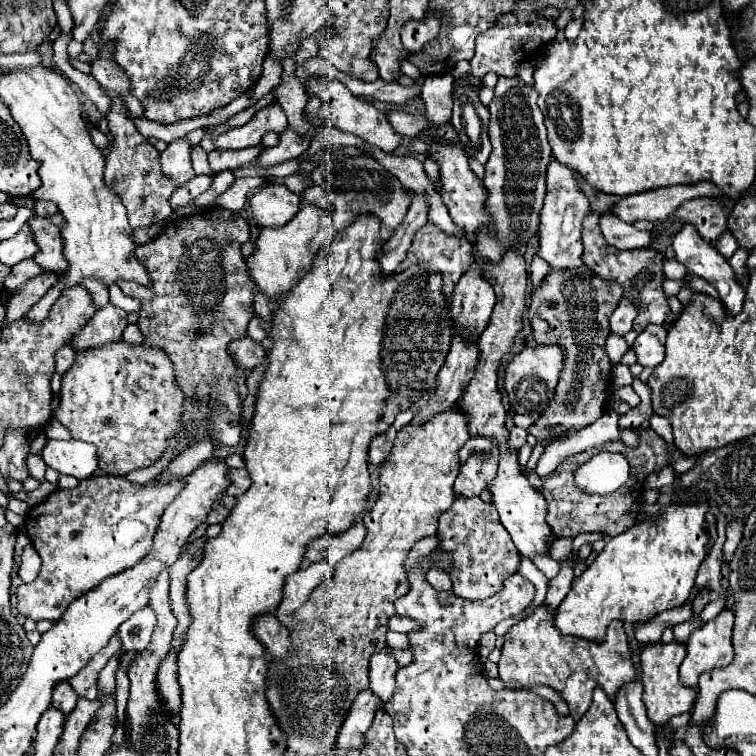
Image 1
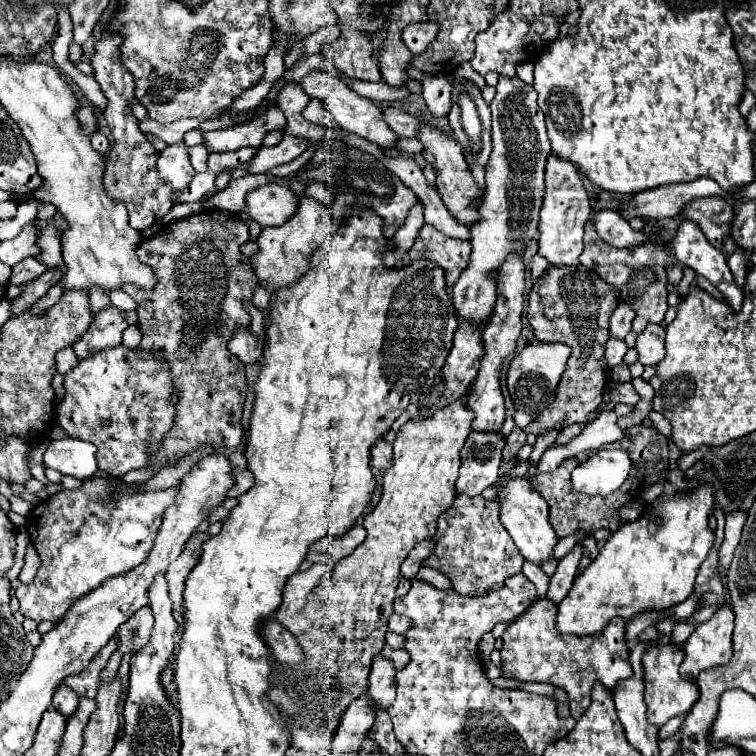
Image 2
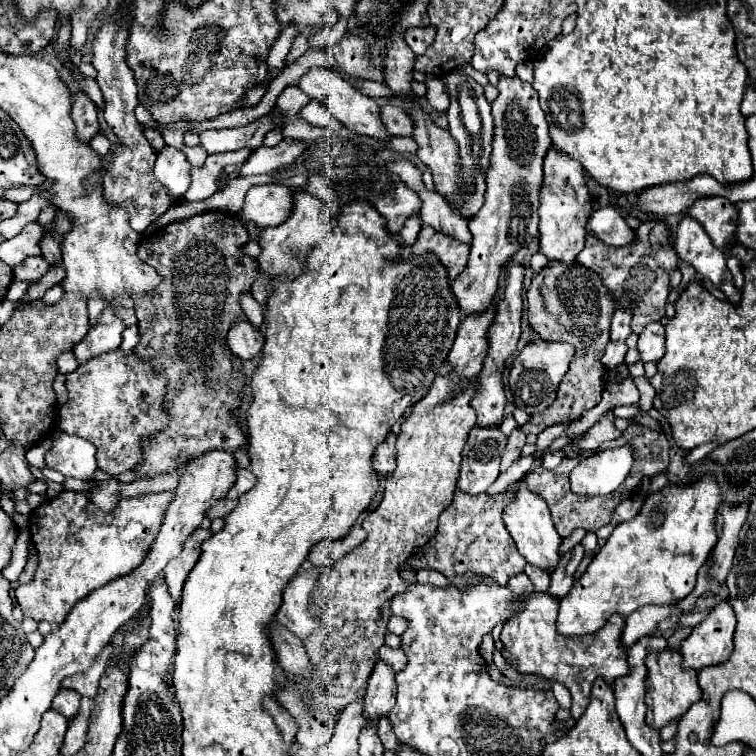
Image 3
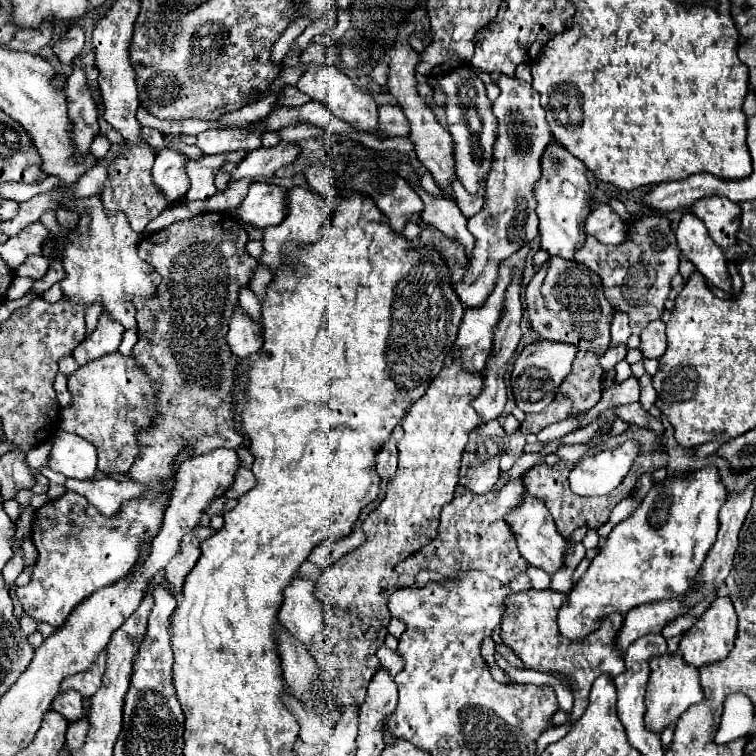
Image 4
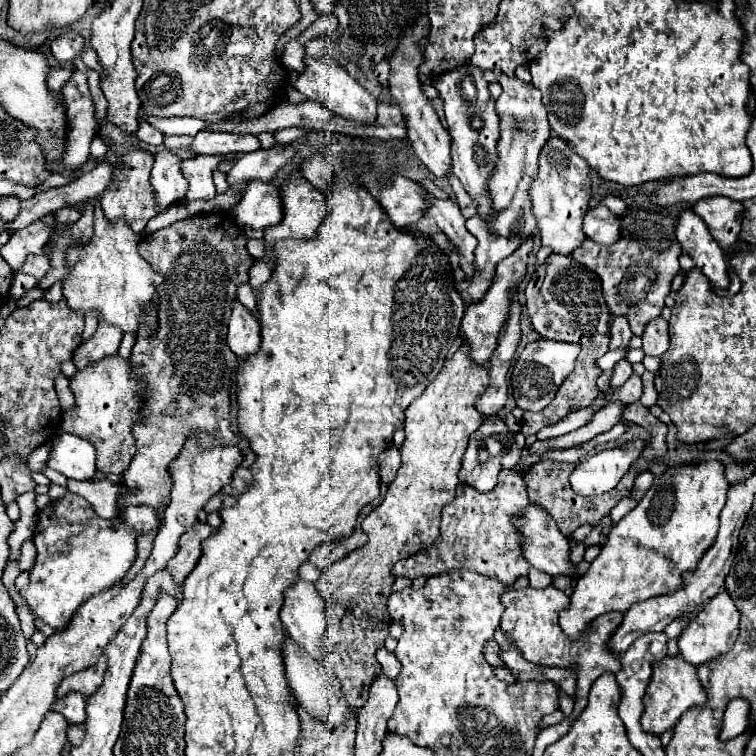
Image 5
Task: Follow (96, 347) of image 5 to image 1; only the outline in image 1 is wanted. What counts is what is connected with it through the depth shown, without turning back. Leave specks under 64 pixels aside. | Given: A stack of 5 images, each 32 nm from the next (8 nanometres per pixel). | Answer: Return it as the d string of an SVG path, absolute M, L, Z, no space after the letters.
M108 302L78 332L78 336L72 340L72 348L80 352L86 348L104 346L106 342L118 342L122 338L124 328L126 328L126 312Z

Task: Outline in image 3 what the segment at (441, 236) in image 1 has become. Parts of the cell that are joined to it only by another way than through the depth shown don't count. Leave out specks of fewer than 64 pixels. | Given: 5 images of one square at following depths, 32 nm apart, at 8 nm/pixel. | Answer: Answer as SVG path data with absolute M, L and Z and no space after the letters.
M422 226L420 234L418 234L418 240L414 242L414 246L408 250L410 256L418 256L418 254L432 254L440 260L442 266L446 266L448 270L448 278L450 282L458 278L458 274L466 268L466 262L468 262L468 254L470 254L470 246L460 242L460 240L454 240L454 238L448 238L446 234L434 230L432 226Z

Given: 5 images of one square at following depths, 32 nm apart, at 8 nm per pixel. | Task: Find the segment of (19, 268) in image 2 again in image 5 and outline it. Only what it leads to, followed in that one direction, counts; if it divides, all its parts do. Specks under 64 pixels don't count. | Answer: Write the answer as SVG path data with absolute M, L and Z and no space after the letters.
M42 254L42 256L30 256L30 258L26 258L26 262L22 264L20 272L30 274L36 280L40 280L48 272L48 256Z

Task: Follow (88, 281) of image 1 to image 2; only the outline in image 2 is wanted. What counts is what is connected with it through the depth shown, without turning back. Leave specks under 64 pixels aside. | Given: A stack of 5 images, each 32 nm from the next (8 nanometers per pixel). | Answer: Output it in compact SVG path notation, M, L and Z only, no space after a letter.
M90 286L88 294L90 294L90 306L92 306L94 314L98 314L102 308L106 308L110 304L108 292L104 288L100 288L100 286Z

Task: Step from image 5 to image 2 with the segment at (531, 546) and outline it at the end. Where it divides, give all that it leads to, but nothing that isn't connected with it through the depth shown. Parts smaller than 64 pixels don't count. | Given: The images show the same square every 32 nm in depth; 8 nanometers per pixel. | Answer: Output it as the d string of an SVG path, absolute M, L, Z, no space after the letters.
M516 458L502 460L498 472L498 480L502 480L502 486L496 492L496 500L500 504L502 524L526 560L534 564L544 560L554 560L552 550L558 542L558 536L554 534L554 528L548 522L548 504L536 490L530 488L530 482L526 478L512 478L512 470L516 468L516 464L518 464Z

